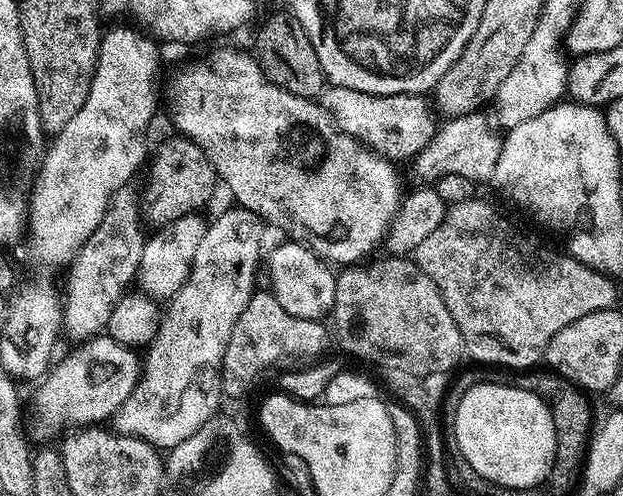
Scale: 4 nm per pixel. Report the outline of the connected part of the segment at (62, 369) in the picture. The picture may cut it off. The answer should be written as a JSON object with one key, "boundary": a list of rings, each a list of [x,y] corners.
{"boundary":[[[93,336],[80,344],[80,350],[68,355],[49,369],[39,383],[36,406],[44,418],[56,424],[79,428],[107,423],[126,404],[130,392],[140,380],[142,358],[131,346],[118,344],[107,336]]]}

